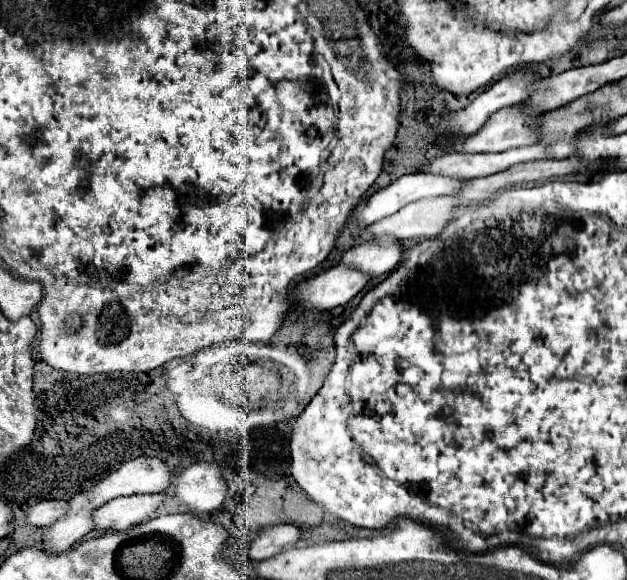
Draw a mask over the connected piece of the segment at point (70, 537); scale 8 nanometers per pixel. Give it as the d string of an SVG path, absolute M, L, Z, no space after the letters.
M84 493L70 501L70 511L64 519L50 525L42 539L42 549L50 553L68 551L74 543L94 529L94 507Z

